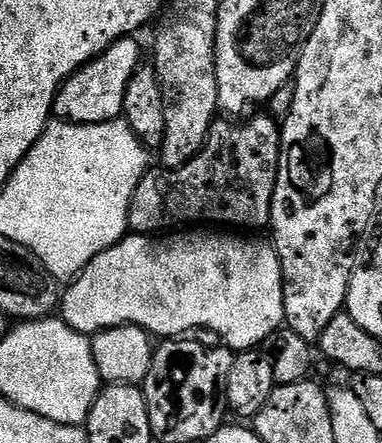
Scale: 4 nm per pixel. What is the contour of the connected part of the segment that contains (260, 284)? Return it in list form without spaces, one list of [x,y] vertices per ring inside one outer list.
[[[175,232],[170,235],[171,242],[158,242],[160,239],[145,234],[128,233],[117,244],[113,244],[105,252],[98,254],[79,277],[70,283],[71,286],[61,294],[61,317],[77,332],[88,336],[101,333],[102,330],[117,328],[118,326],[140,326],[148,334],[159,340],[175,340],[180,336],[187,336],[190,330],[212,330],[216,339],[222,340],[232,351],[242,352],[262,347],[268,336],[284,325],[283,316],[283,269],[279,263],[279,253],[270,241],[254,242],[251,236],[236,236],[231,232],[211,232],[215,234],[199,234],[203,232]]]

